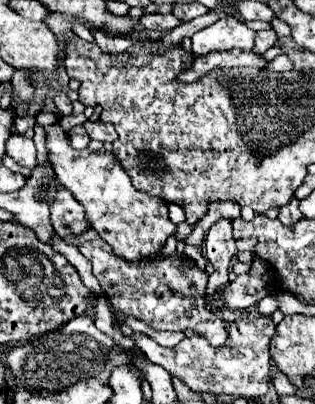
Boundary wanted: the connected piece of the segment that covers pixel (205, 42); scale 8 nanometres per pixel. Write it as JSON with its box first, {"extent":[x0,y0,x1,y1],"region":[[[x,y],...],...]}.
{"extent":[191,16,255,56],"region":[[[229,16],[193,34],[191,40],[193,40],[193,52],[197,56],[203,56],[209,52],[223,52],[233,48],[251,50],[253,38],[255,38],[255,32],[251,28],[247,28],[235,16]]]}

